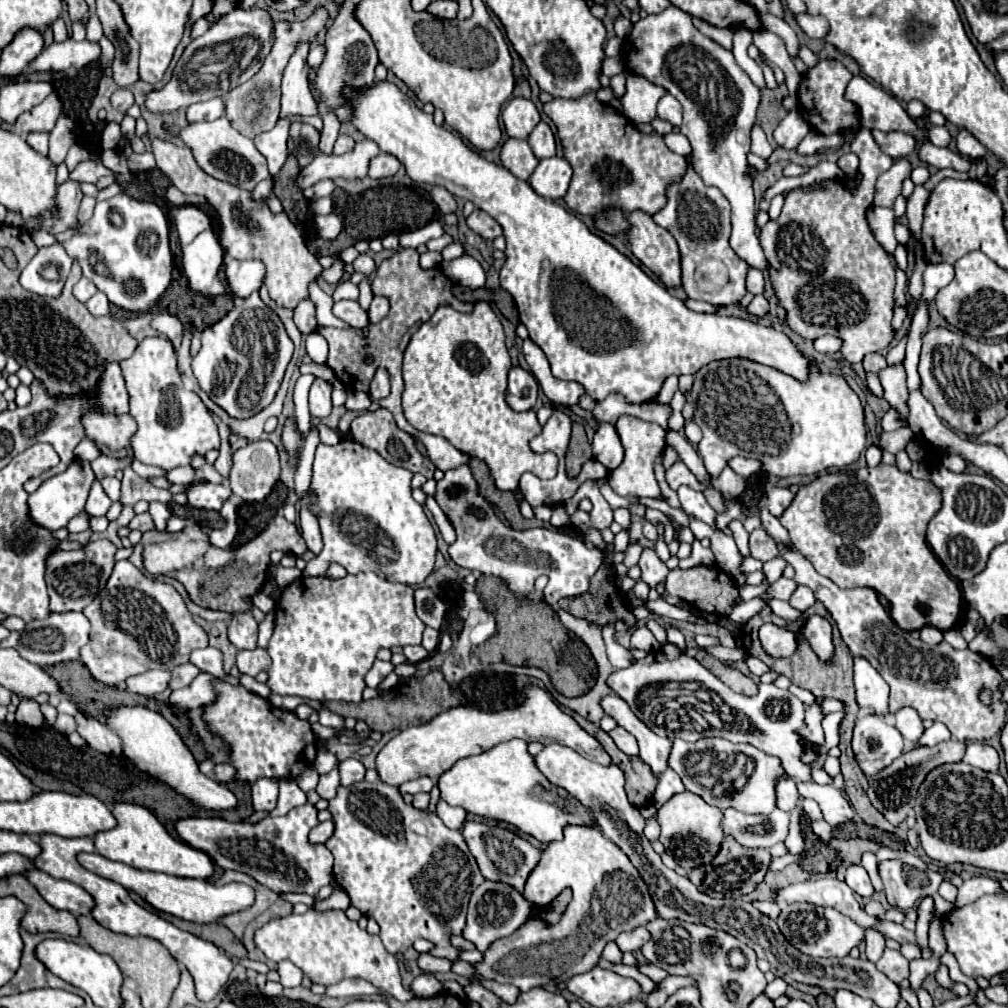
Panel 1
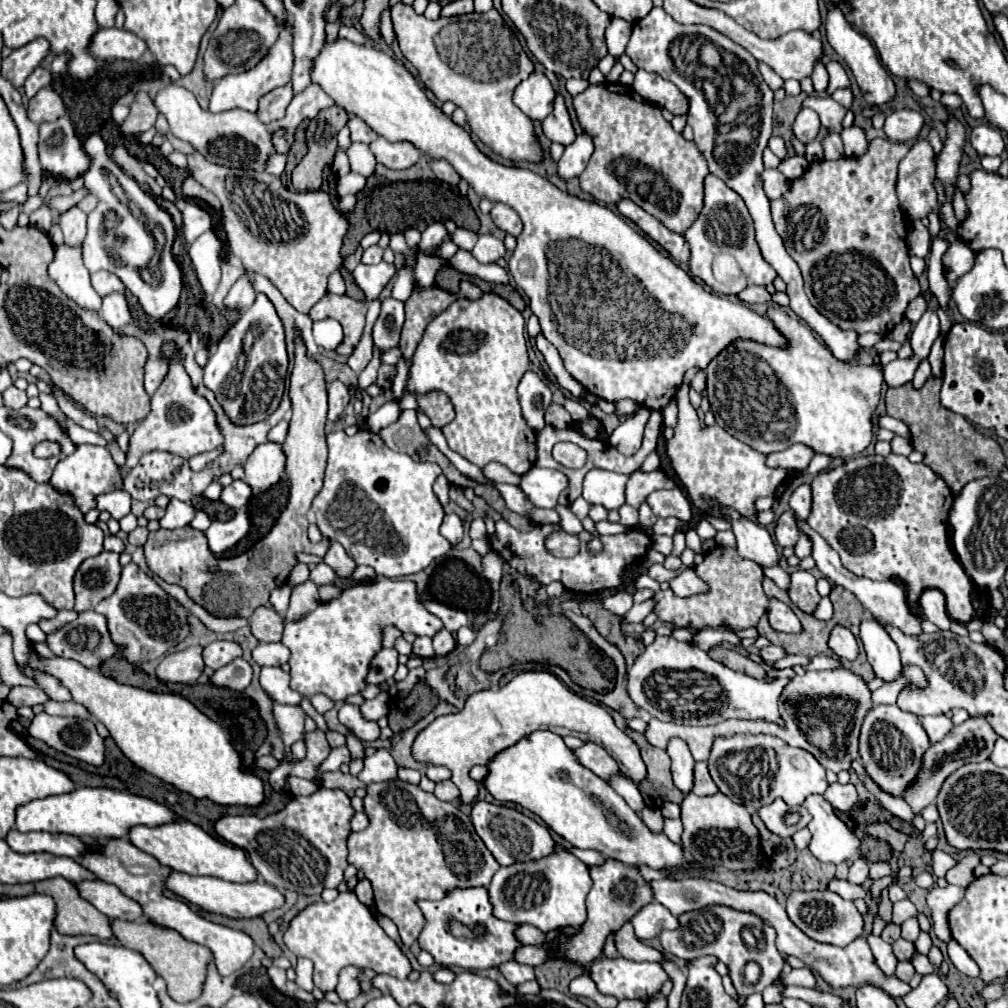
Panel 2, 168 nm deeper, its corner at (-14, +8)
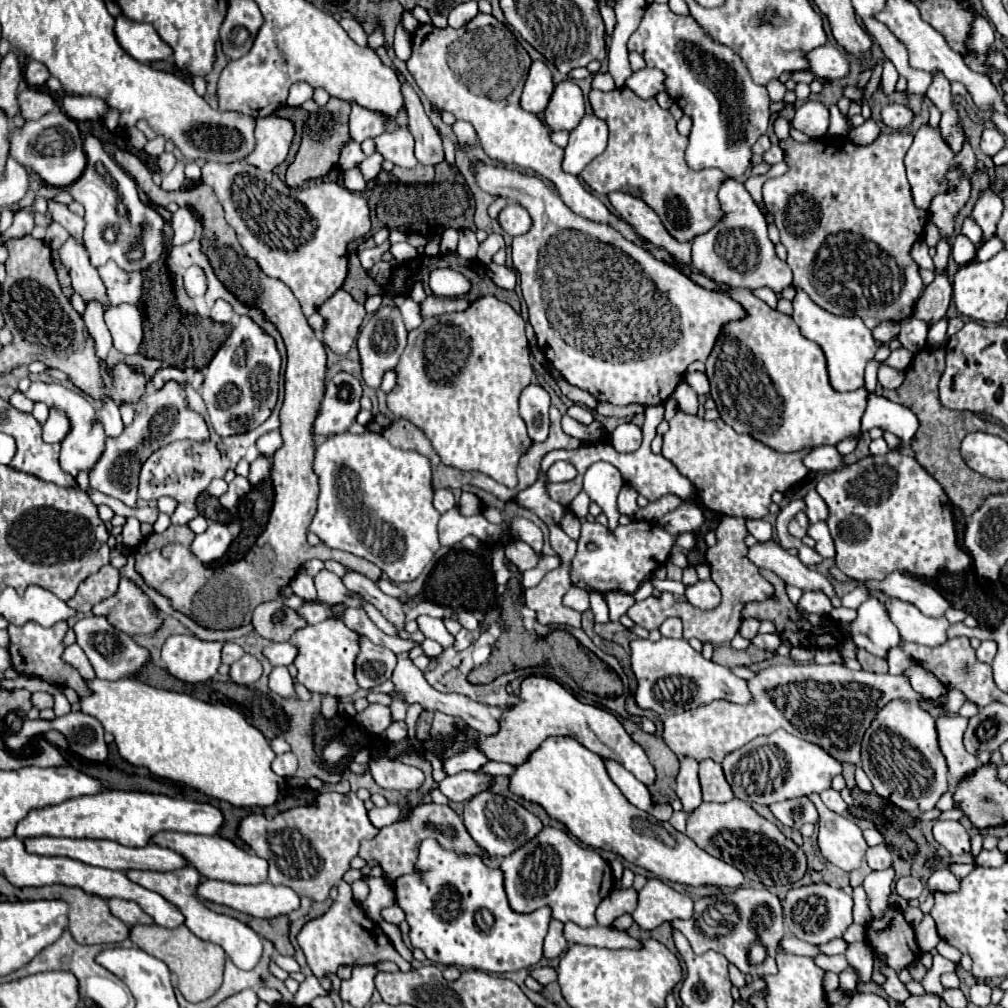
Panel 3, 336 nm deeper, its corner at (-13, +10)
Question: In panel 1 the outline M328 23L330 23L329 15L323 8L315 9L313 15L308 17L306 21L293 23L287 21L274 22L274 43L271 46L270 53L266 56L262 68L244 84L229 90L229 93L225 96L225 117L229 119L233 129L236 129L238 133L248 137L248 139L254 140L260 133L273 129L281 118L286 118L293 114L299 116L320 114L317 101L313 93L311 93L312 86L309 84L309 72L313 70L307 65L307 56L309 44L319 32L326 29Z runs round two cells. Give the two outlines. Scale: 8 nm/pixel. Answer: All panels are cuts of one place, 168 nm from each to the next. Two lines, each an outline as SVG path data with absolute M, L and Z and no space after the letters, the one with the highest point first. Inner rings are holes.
M315 9L313 15L302 22L274 22L274 43L271 51L266 56L260 71L244 84L229 90L225 96L225 117L229 119L232 128L238 133L255 139L260 133L270 131L276 126L280 118L281 110L281 82L286 64L293 55L298 42L308 42L315 39L316 35L326 29L330 23L328 12L325 9Z
M298 42L296 50L286 64L281 82L280 118L293 114L320 114L317 101L311 93L312 86L309 84L309 72L313 70L307 65L308 50L308 42Z

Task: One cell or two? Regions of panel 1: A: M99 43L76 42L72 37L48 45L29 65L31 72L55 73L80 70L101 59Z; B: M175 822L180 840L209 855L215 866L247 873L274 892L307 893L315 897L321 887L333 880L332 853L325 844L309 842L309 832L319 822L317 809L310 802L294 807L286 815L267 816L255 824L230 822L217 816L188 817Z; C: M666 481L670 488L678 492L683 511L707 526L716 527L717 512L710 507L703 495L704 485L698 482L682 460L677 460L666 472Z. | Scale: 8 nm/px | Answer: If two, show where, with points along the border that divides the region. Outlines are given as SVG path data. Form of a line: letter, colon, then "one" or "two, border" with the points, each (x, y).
A: one
B: one
C: two, border (677, 490), (682, 484), (686, 484), (702, 492)

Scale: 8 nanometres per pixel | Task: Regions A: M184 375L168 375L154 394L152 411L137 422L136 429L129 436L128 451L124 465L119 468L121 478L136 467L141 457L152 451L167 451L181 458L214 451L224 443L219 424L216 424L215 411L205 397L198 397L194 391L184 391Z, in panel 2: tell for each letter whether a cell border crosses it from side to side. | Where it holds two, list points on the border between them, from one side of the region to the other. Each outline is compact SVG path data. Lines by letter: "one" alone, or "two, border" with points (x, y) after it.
A: one

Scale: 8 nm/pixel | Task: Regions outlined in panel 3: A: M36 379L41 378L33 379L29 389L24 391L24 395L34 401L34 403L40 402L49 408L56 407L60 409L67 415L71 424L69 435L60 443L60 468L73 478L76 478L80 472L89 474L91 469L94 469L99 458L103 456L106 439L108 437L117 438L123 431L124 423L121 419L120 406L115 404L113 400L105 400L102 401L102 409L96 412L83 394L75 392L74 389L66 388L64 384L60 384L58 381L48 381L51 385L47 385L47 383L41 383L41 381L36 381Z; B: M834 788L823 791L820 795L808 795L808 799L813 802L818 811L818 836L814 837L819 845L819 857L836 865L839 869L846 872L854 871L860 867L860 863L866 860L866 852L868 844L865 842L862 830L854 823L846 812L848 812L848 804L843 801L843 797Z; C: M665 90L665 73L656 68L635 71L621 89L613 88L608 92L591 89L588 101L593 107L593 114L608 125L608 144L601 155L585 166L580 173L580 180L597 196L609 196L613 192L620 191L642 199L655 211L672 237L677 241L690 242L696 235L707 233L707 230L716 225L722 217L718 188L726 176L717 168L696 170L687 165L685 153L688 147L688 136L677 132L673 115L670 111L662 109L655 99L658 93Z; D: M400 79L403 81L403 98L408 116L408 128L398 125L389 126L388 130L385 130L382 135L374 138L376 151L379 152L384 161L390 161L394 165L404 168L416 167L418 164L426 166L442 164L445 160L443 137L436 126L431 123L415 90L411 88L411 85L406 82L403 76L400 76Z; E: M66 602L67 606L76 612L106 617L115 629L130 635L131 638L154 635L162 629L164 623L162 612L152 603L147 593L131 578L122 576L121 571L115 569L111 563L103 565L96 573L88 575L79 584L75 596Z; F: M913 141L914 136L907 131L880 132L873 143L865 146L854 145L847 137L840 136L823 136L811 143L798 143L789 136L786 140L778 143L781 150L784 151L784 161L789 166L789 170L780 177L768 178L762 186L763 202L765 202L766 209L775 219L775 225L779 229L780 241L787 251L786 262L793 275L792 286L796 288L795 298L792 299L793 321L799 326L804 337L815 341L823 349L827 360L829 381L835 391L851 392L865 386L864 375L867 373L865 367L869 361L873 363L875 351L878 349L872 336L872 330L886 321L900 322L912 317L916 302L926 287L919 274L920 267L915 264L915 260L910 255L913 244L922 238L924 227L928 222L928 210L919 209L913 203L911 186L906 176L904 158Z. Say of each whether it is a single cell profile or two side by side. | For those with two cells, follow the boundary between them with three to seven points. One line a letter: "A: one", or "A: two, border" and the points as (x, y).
A: two, border (98, 412), (97, 419), (101, 423), (107, 437)
B: two, border (820, 795), (820, 799), (829, 808), (835, 812), (845, 814)
C: two, border (625, 86), (642, 98), (654, 98)
D: two, border (408, 127), (408, 131), (413, 137), (413, 154), (418, 163)
E: two, border (122, 576), (115, 592), (98, 602), (91, 609), (92, 613)
F: two, border (796, 288), (799, 287), (813, 301), (829, 312), (837, 315), (858, 316), (871, 330)

